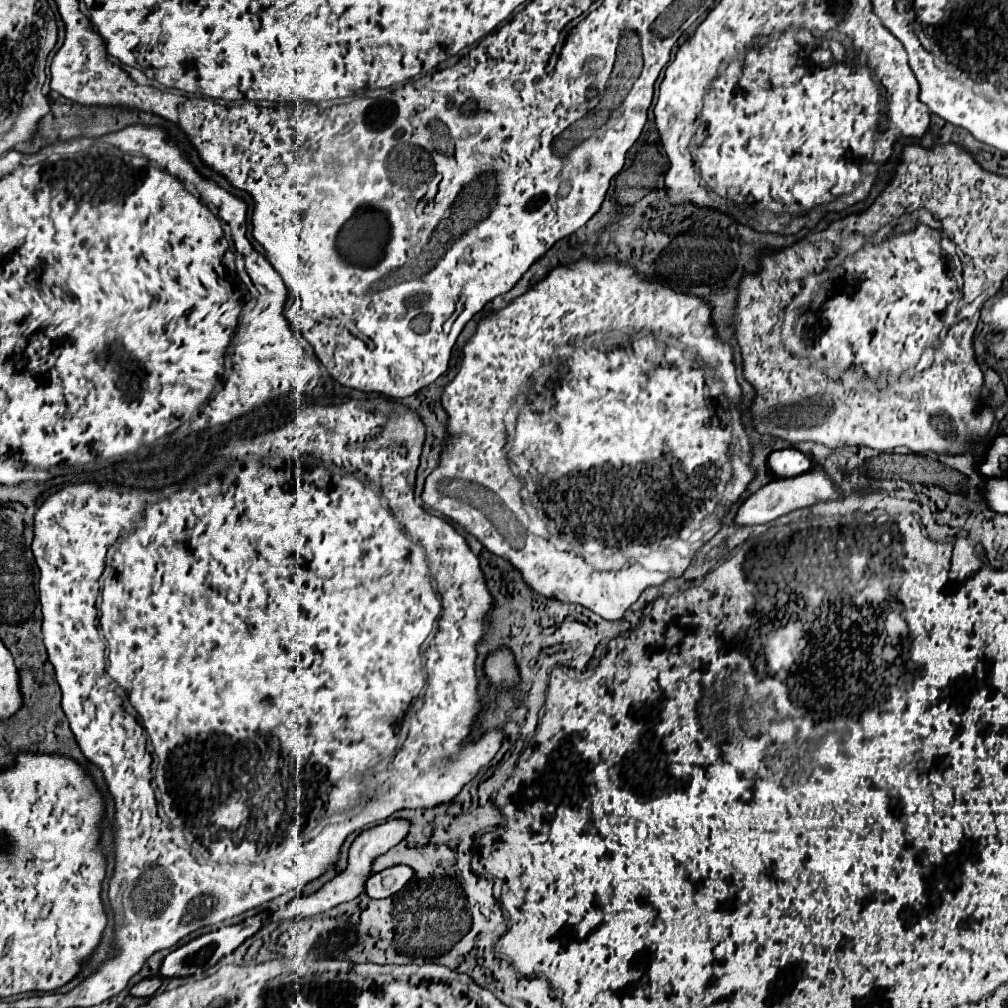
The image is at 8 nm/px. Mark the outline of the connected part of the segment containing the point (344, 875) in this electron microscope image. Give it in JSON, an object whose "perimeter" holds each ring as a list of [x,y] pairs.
{"perimeter":[[[385,820],[383,824],[369,828],[365,832],[361,832],[355,842],[349,848],[349,864],[347,868],[333,878],[331,882],[327,882],[323,888],[319,888],[313,896],[299,896],[295,902],[289,904],[289,918],[307,918],[307,916],[315,916],[319,912],[327,912],[343,902],[355,900],[363,890],[365,890],[365,882],[371,876],[371,864],[377,856],[385,854],[389,848],[393,848],[395,844],[399,844],[405,838],[405,832],[409,830],[409,822],[407,820]]]}

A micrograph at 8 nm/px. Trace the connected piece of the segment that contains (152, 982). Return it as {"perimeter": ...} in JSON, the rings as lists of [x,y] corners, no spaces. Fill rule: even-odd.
{"perimeter":[[[147,978],[147,980],[141,980],[139,984],[135,984],[129,992],[131,992],[131,996],[135,996],[135,998],[151,998],[151,996],[157,992],[159,986],[161,986],[161,980]]]}

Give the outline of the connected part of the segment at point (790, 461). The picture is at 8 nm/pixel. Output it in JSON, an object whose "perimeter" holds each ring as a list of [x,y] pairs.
{"perimeter":[[[785,448],[785,450],[775,450],[771,456],[769,456],[769,468],[775,476],[793,476],[793,474],[799,474],[799,472],[807,472],[815,466],[815,462],[799,452],[797,448]]]}

